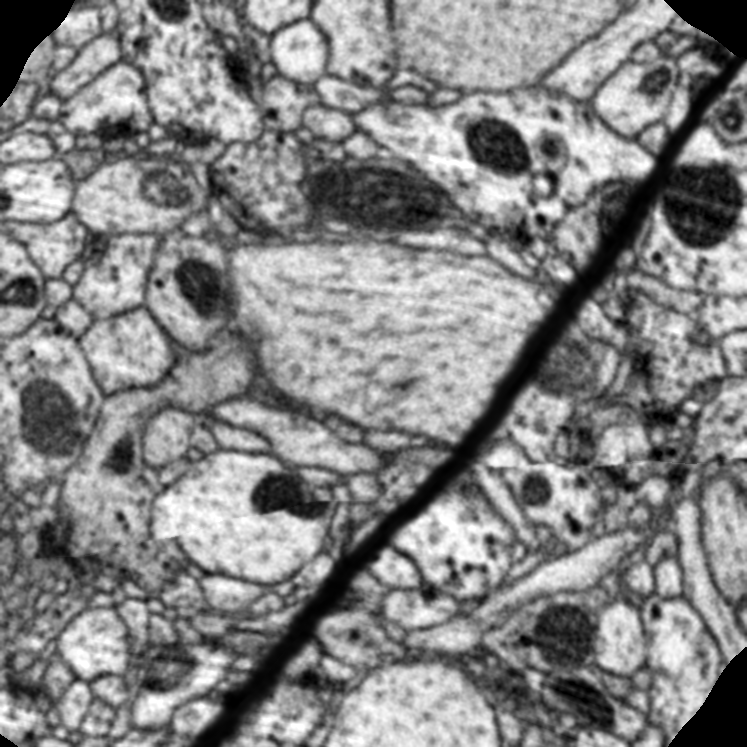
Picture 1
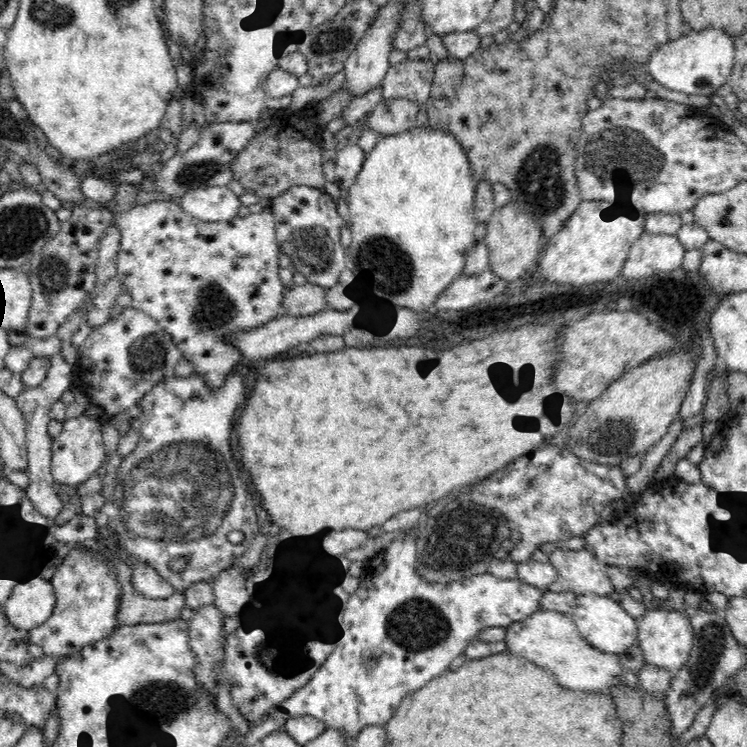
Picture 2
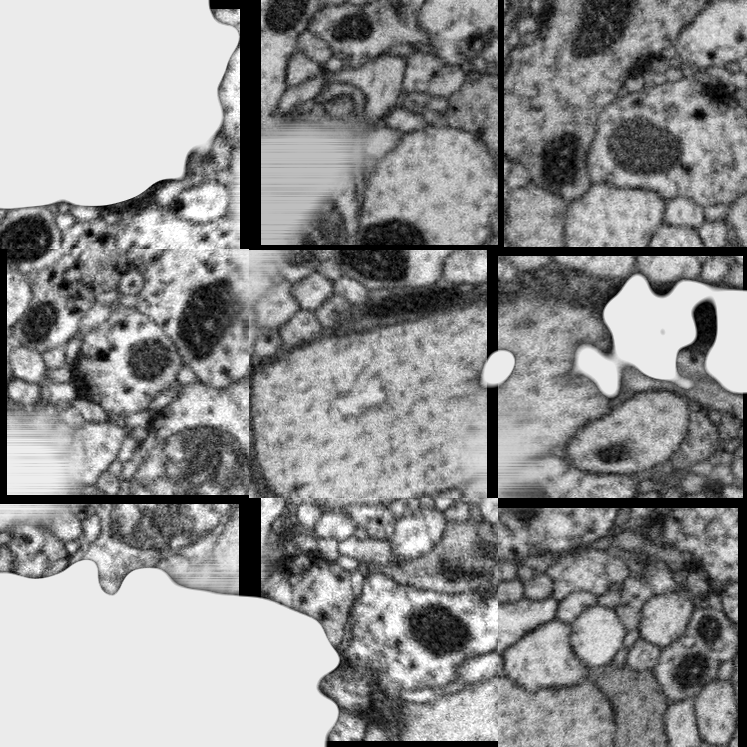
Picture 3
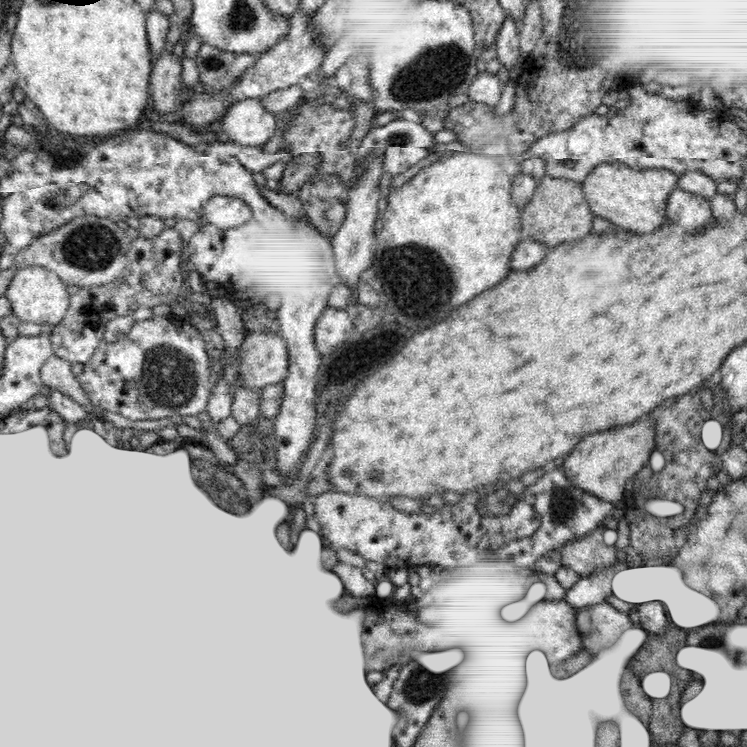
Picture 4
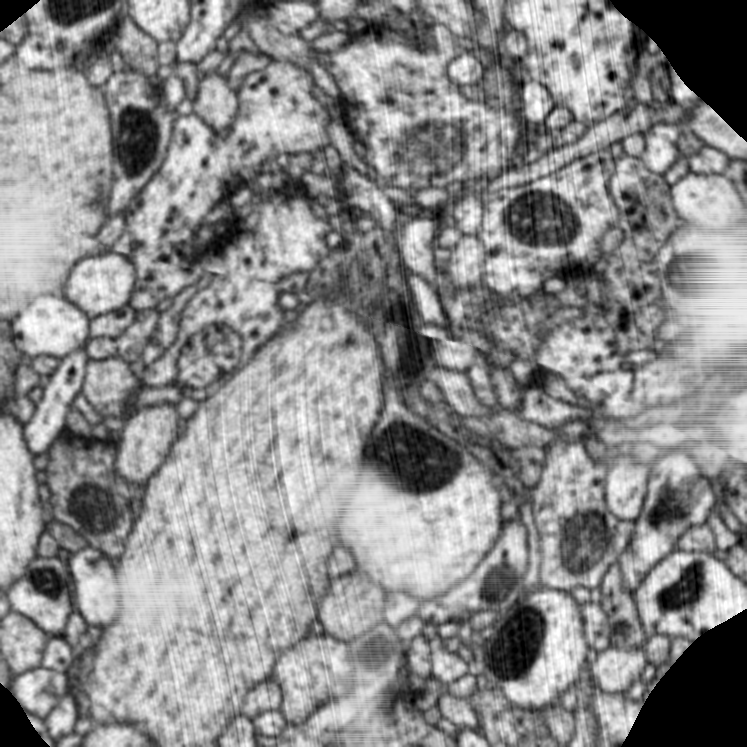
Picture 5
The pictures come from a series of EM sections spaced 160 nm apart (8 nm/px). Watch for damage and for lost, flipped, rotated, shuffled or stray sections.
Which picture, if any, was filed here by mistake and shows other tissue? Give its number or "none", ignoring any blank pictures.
none

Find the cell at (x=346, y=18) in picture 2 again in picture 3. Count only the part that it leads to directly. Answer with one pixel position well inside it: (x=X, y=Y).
(x=356, y=34)

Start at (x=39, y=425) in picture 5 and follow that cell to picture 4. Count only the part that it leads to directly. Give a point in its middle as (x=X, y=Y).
(x=588, y=590)

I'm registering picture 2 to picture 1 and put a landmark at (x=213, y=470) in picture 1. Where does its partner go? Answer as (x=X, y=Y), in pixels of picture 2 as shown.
(x=447, y=252)

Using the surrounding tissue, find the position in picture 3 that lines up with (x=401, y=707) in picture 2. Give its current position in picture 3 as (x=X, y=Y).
(x=411, y=712)

